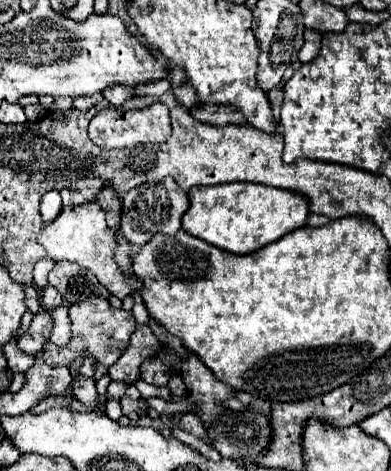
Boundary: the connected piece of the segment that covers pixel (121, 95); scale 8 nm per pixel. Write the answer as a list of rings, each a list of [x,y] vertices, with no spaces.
[[[115,86],[115,88],[107,88],[103,92],[103,98],[111,104],[111,106],[121,106],[125,100],[133,98],[133,88],[129,86]]]

